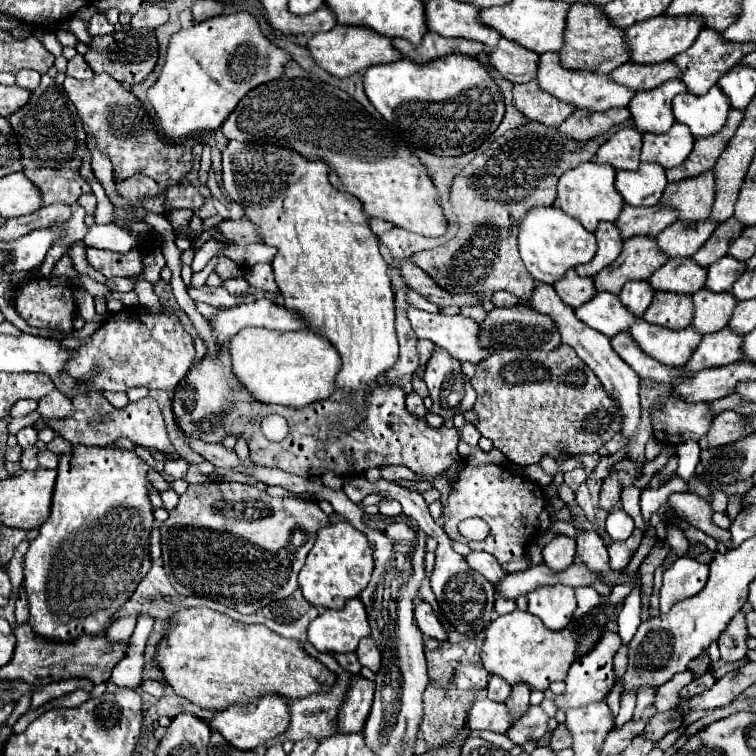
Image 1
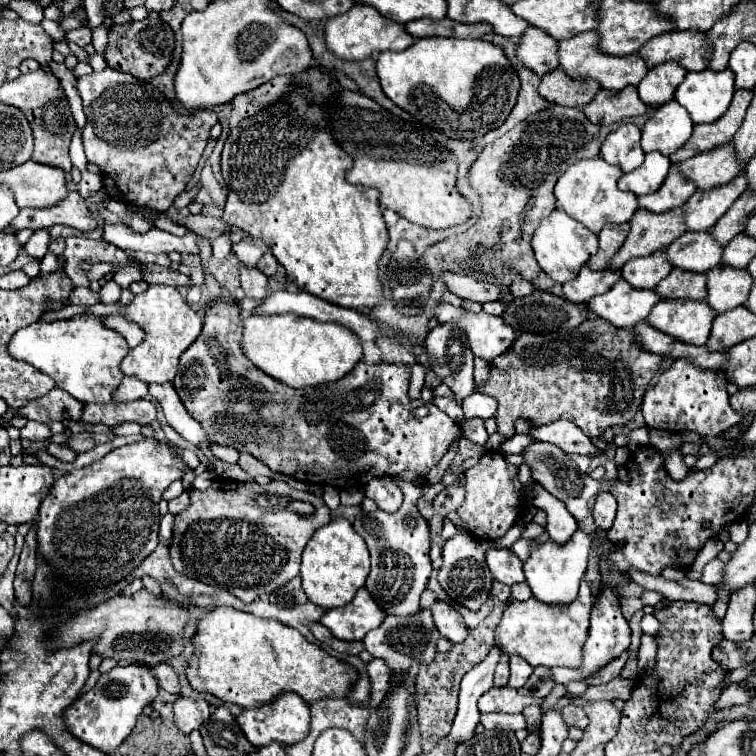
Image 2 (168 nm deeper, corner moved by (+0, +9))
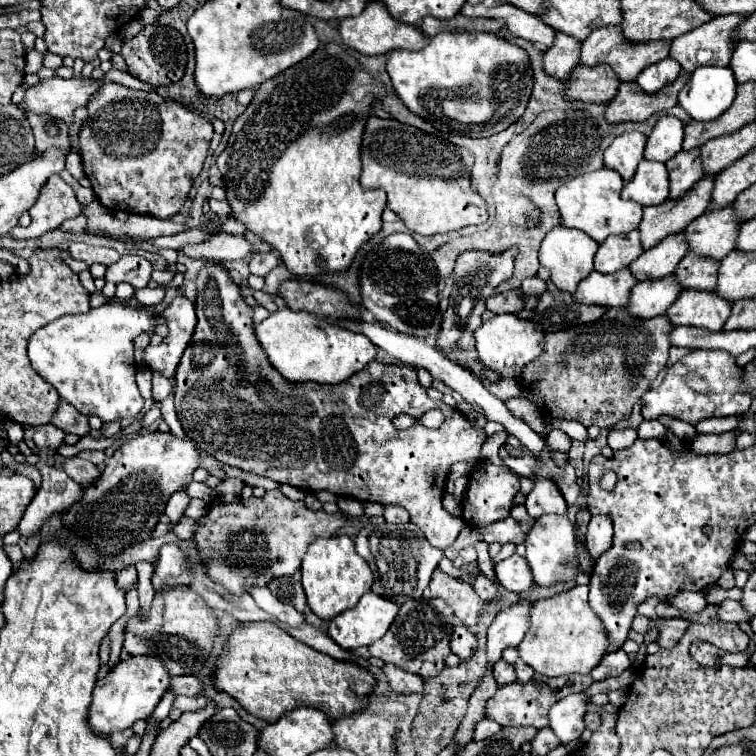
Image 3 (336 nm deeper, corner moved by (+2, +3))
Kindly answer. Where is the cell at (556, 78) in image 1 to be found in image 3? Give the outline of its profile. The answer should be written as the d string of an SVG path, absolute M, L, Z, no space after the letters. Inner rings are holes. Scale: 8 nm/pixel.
M609 26L609 28L599 28L591 32L583 42L581 42L581 58L579 64L585 66L609 66L613 68L615 76L619 82L635 82L635 78L651 64L657 64L659 60L669 56L669 44L671 42L659 42L659 44L627 44L623 40L621 28L619 26Z

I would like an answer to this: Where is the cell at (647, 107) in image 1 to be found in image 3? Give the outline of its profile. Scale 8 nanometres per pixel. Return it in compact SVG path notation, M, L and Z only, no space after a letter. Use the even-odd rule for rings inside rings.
M665 58L657 64L651 64L637 76L637 84L643 88L647 94L659 92L663 86L675 82L681 76L681 66L673 58Z

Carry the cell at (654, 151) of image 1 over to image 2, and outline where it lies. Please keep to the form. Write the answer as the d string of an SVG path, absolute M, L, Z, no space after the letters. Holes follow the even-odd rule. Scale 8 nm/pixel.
M669 100L661 108L657 108L643 126L641 136L643 152L657 150L665 156L671 156L689 140L691 130L693 130L691 116L683 110L681 104Z

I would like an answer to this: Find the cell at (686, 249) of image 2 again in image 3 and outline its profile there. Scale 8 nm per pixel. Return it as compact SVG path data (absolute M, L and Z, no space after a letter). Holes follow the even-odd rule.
M729 206L701 214L683 230L683 236L689 244L687 252L699 258L721 260L735 248L737 232L739 226L735 222L733 208Z

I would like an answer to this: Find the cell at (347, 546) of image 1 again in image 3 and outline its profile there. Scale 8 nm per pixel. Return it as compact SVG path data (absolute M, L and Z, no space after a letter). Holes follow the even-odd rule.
M331 536L331 538L317 538L301 564L301 582L307 594L309 608L321 618L331 620L339 612L355 606L359 598L371 588L373 574L367 562L355 552L355 544L349 536Z

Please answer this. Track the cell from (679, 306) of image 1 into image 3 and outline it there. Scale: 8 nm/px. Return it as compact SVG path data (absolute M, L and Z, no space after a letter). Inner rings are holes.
M687 254L673 272L673 278L683 290L713 292L717 284L717 270L719 262Z

